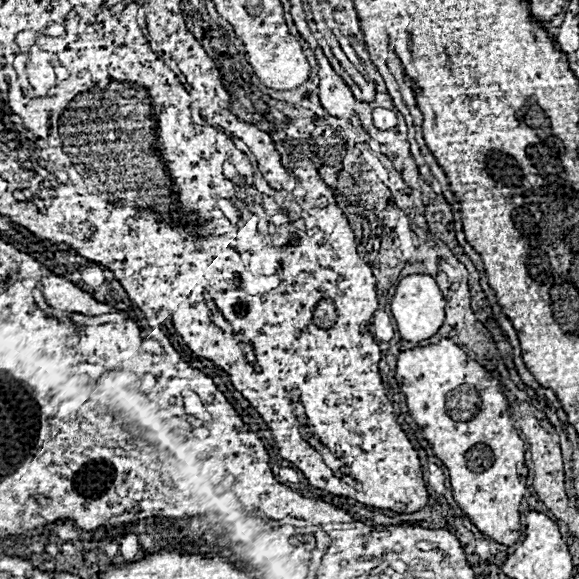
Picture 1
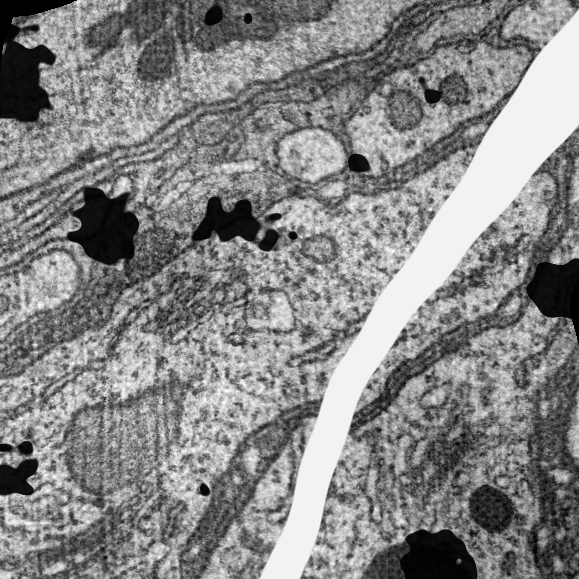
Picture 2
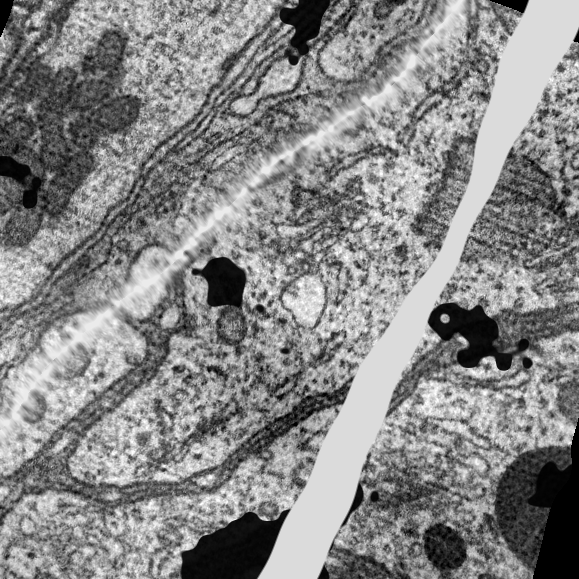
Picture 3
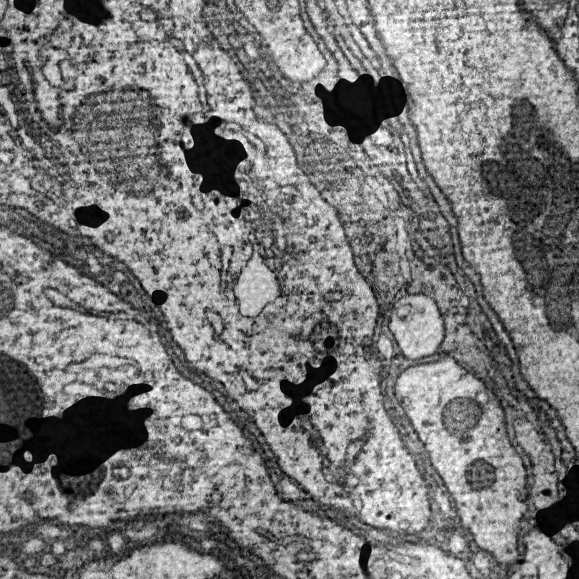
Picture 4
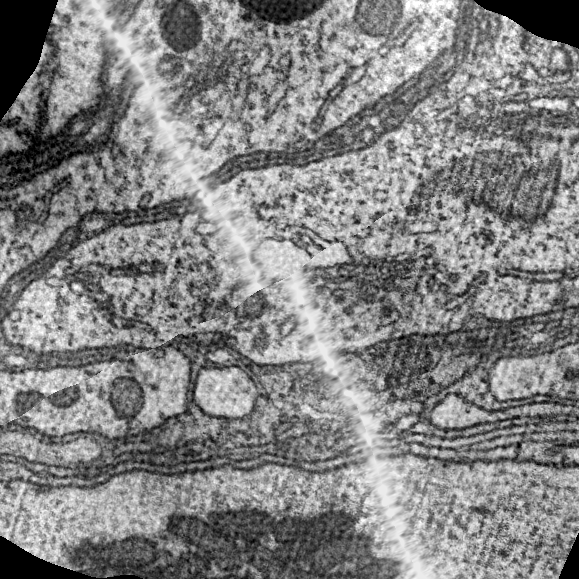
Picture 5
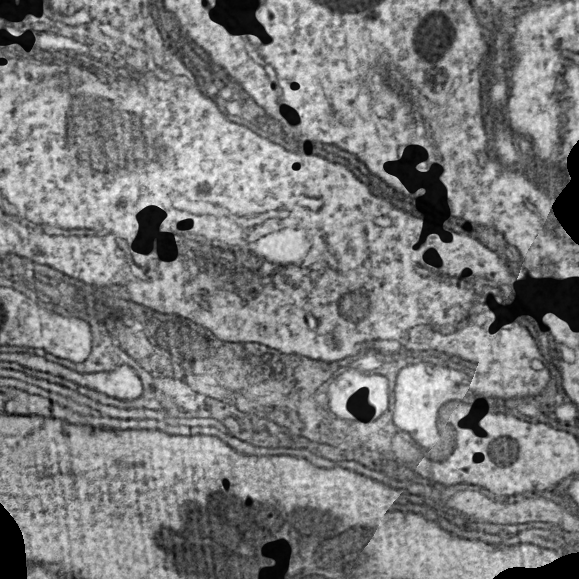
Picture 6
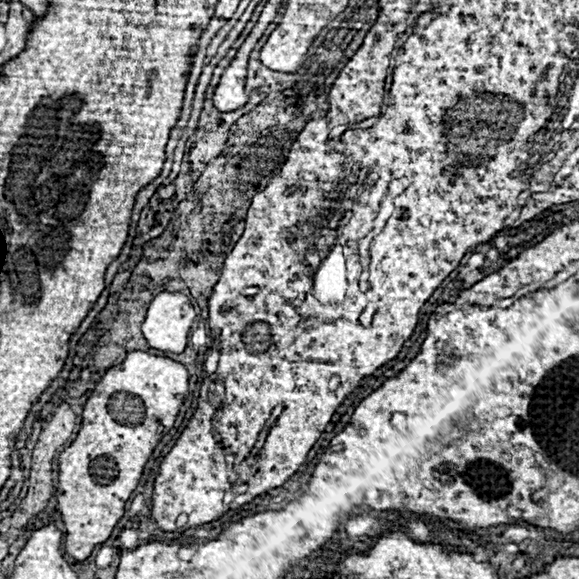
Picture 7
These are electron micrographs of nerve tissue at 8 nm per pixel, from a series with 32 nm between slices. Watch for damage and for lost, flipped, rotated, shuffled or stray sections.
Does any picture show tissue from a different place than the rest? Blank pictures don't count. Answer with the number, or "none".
none

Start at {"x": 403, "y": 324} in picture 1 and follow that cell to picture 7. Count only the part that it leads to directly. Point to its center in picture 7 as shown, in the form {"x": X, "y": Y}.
{"x": 169, "y": 317}

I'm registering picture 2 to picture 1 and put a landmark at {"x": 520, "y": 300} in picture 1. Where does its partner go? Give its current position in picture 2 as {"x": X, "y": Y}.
{"x": 299, "y": 49}

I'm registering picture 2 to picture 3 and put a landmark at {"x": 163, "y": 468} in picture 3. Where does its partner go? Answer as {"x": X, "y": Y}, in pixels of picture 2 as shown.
{"x": 515, "y": 258}

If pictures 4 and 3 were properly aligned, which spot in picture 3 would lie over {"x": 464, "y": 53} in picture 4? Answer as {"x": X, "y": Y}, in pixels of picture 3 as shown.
{"x": 191, "y": 3}

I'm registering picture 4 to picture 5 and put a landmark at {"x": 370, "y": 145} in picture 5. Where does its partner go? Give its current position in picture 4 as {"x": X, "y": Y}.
{"x": 117, "y": 255}

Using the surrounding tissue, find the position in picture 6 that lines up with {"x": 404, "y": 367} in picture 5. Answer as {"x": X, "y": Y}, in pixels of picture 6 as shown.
{"x": 178, "y": 347}

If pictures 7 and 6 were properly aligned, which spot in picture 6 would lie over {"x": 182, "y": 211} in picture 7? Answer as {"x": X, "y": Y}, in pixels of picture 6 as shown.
{"x": 248, "y": 406}

